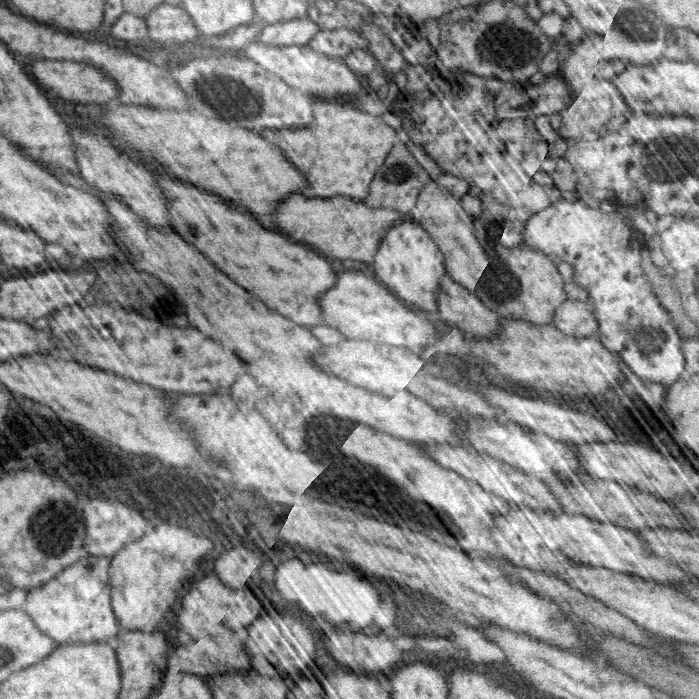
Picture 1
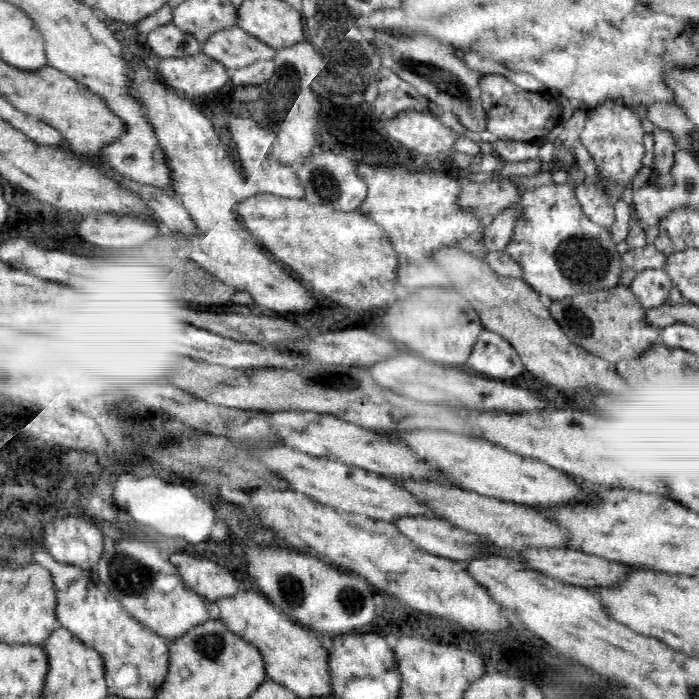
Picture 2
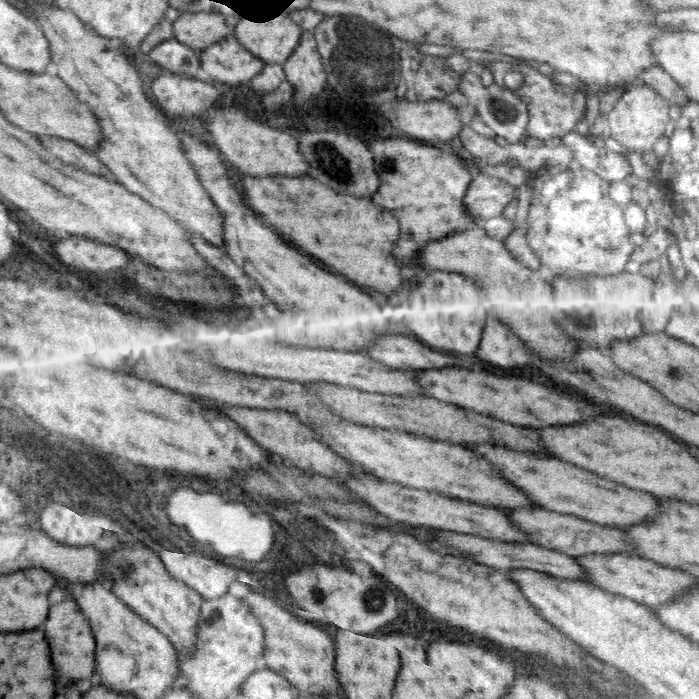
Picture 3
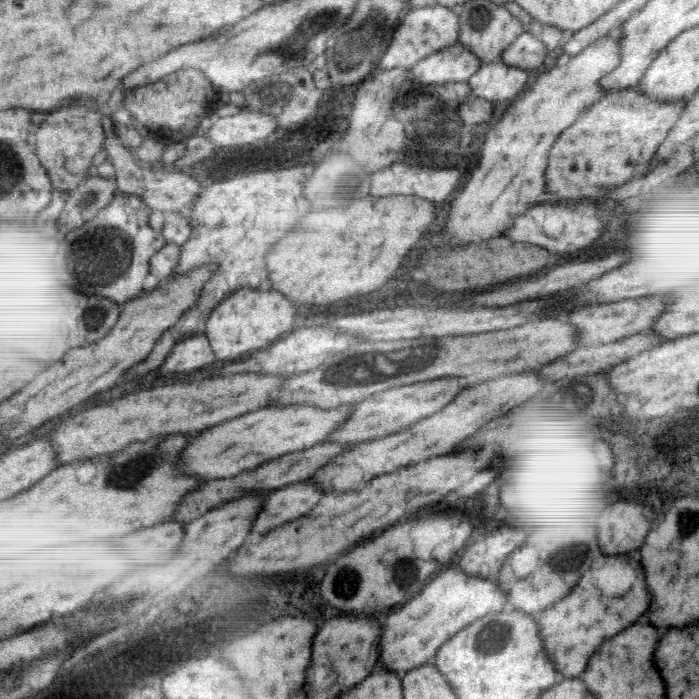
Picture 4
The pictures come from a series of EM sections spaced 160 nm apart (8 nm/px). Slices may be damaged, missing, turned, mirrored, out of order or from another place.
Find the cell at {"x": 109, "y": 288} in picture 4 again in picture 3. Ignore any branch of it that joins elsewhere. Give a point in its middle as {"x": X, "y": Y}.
{"x": 573, "y": 227}

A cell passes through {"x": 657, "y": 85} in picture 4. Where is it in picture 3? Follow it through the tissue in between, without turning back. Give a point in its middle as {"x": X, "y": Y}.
{"x": 16, "y": 40}

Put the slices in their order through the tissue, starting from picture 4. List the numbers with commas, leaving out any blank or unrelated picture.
4, 2, 3, 1

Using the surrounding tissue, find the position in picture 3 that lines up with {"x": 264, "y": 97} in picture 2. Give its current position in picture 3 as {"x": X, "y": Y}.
{"x": 276, "y": 113}

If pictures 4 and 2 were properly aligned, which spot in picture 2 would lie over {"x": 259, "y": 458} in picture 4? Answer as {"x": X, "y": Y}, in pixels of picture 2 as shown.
{"x": 430, "y": 469}

